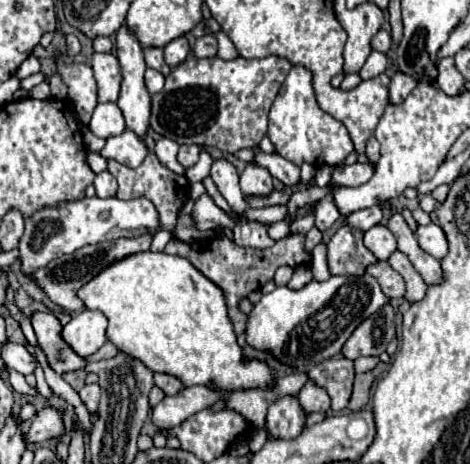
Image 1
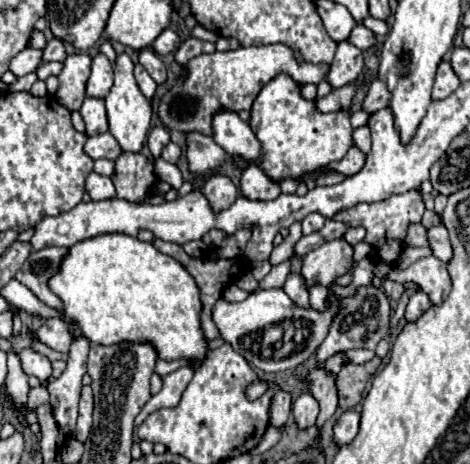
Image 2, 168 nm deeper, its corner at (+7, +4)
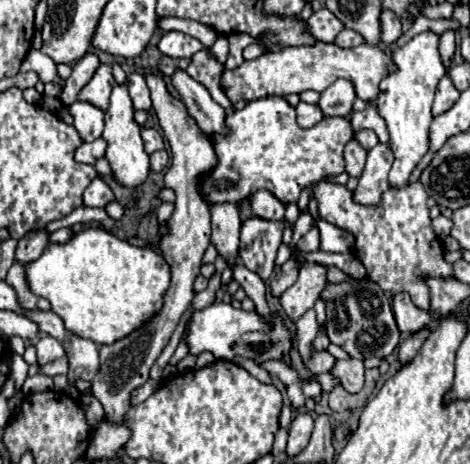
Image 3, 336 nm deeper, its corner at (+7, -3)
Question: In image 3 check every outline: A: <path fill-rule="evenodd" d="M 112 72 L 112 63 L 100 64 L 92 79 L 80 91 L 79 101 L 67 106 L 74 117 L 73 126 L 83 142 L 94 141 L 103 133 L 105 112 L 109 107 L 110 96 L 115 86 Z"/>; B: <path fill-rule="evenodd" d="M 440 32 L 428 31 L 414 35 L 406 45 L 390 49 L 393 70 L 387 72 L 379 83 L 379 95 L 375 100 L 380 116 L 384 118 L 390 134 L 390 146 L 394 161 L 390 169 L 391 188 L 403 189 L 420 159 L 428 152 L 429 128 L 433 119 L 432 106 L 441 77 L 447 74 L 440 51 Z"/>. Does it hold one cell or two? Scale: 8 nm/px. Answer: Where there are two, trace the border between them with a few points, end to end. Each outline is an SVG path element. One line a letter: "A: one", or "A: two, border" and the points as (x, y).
A: two, border (79, 101), (91, 102), (105, 111)
B: one

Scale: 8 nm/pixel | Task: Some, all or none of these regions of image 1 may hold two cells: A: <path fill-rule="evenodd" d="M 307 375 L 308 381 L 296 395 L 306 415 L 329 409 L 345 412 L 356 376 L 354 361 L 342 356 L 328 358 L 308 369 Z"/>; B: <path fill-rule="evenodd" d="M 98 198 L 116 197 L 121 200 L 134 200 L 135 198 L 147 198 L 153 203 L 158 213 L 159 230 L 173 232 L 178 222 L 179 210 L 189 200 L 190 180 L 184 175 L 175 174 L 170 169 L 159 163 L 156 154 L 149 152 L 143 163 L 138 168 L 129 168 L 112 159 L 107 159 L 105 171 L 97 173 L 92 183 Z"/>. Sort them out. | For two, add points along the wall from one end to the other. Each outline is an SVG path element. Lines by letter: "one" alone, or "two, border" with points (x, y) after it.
A: two, border (308, 381), (311, 380), (318, 384), (327, 393), (330, 398), (331, 408)
B: two, border (105, 169), (117, 182), (116, 196)

